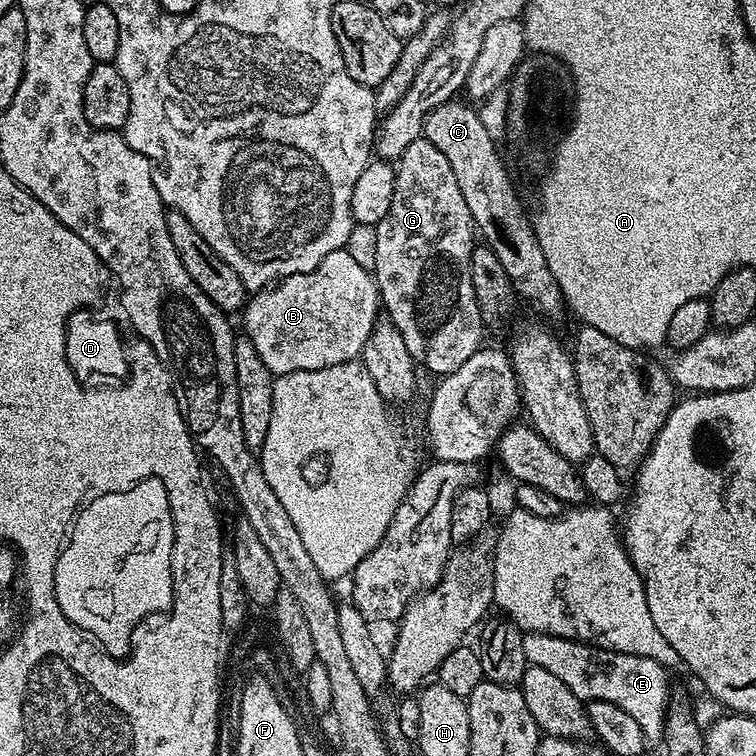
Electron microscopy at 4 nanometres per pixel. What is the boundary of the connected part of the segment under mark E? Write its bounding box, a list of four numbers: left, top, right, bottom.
[522,632,669,741]

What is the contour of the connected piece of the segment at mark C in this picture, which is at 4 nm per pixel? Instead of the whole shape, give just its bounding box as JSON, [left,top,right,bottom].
[423,98,566,320]

